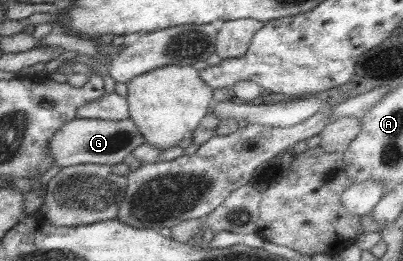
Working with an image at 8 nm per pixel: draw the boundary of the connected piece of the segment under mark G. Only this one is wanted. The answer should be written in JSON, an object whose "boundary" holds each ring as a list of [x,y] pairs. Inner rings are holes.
{"boundary":[[[76,117],[54,133],[47,146],[53,165],[63,168],[78,164],[108,164],[111,166],[120,163],[128,153],[142,143],[145,143],[144,136],[129,117],[118,120]]]}

